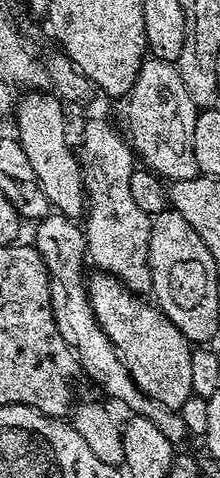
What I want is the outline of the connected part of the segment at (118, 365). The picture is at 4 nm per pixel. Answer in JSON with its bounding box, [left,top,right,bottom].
[33,214,189,445]

